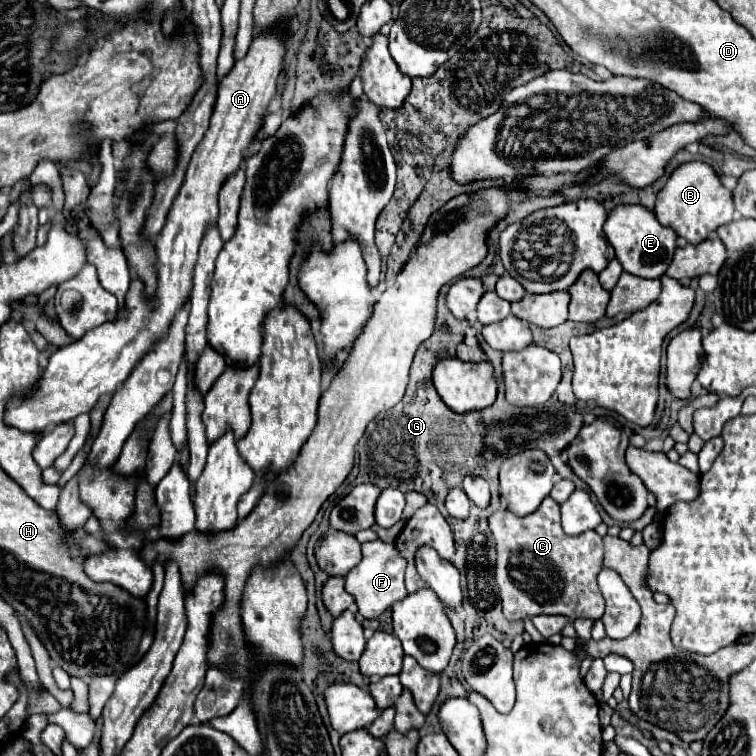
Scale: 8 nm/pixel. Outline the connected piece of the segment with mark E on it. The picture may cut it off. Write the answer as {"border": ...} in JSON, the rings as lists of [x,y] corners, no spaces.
{"border":[[[617,204],[609,212],[603,232],[605,232],[605,238],[613,244],[615,256],[621,262],[623,270],[639,278],[661,278],[677,248],[675,230],[669,226],[663,226],[655,218],[655,212],[641,204]]]}

